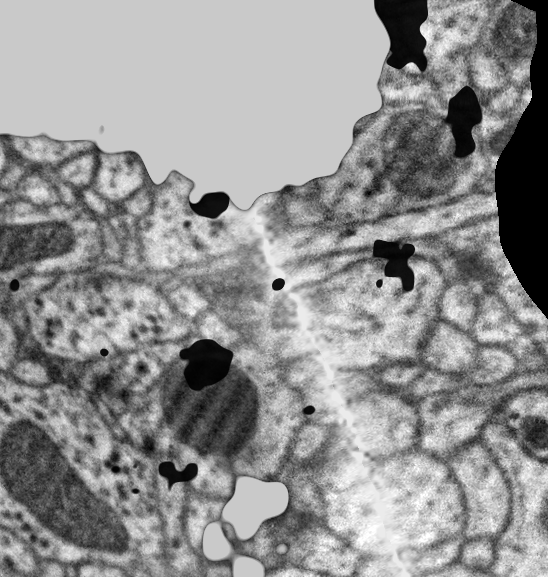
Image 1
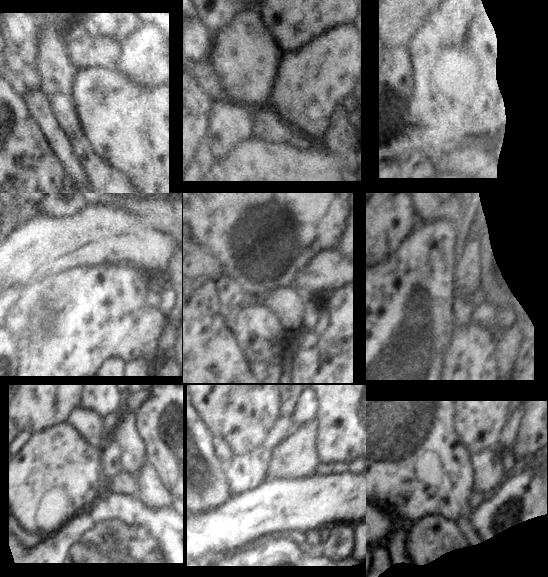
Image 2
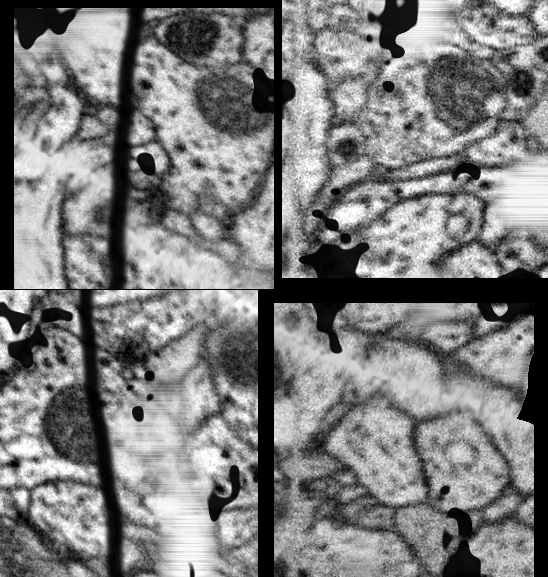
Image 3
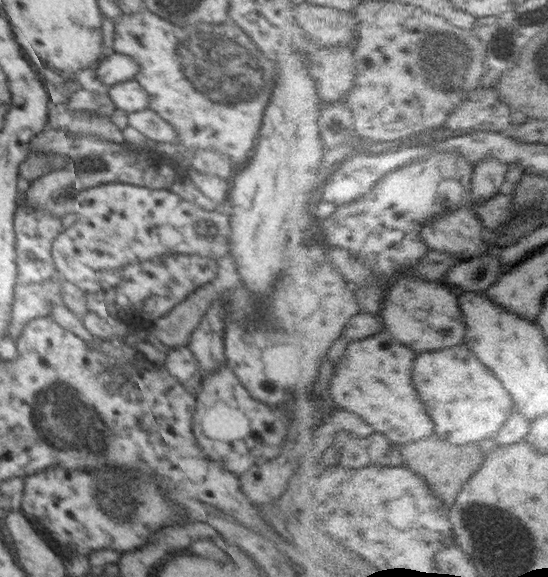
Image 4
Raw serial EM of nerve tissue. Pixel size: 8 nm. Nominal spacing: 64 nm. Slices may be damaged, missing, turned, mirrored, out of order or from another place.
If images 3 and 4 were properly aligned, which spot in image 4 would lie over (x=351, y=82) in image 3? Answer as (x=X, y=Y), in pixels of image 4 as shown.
(x=336, y=58)

